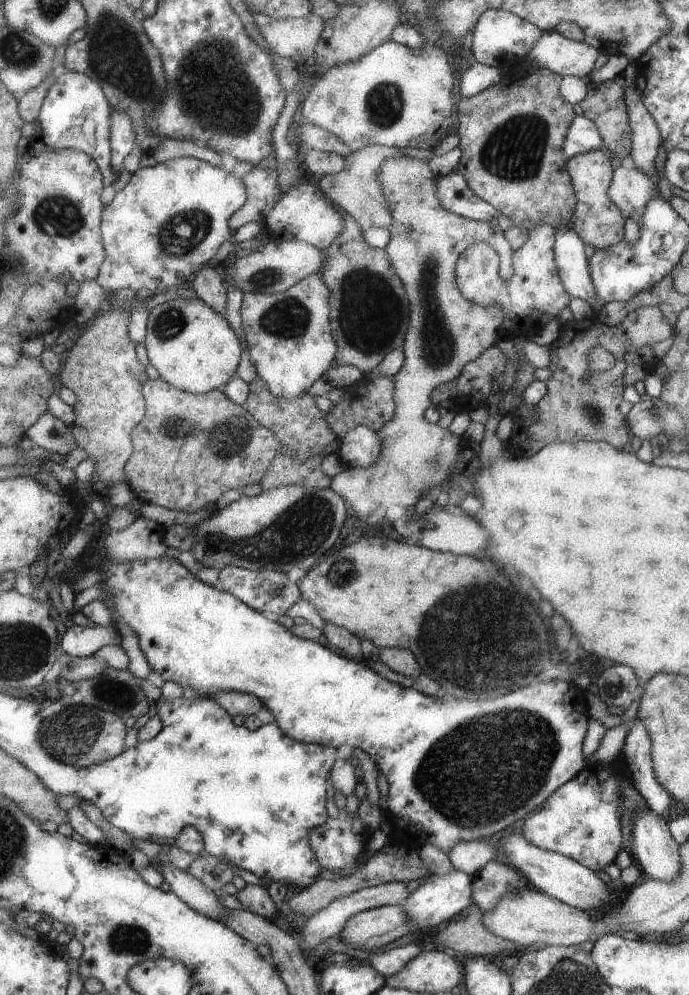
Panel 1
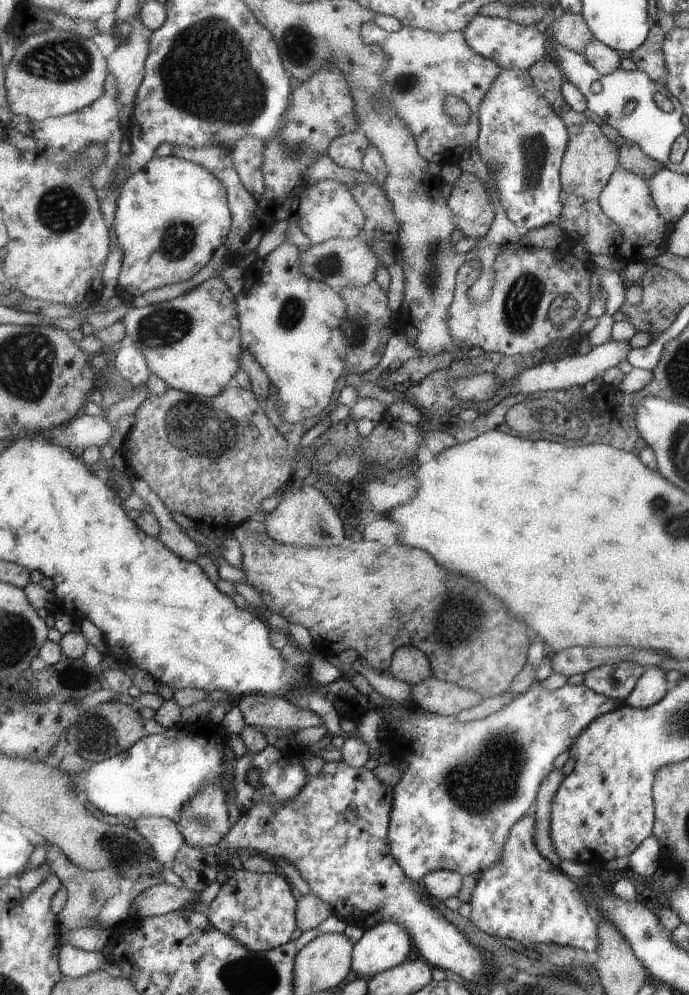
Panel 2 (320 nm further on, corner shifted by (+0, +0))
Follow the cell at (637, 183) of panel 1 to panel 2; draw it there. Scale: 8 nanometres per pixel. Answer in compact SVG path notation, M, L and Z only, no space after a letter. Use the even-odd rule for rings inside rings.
M615 170L610 176L609 182L602 188L598 196L598 203L602 211L606 213L622 231L622 240L631 244L634 251L644 250L649 257L658 260L666 250L665 240L669 238L669 227L666 221L654 205L654 199L650 195L650 187L643 177L626 170Z

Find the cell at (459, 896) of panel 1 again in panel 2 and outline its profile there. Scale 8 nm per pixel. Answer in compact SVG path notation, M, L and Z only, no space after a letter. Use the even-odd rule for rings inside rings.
M393 921L364 930L362 937L354 944L353 976L371 979L380 972L398 967L408 960L413 945L410 932Z

